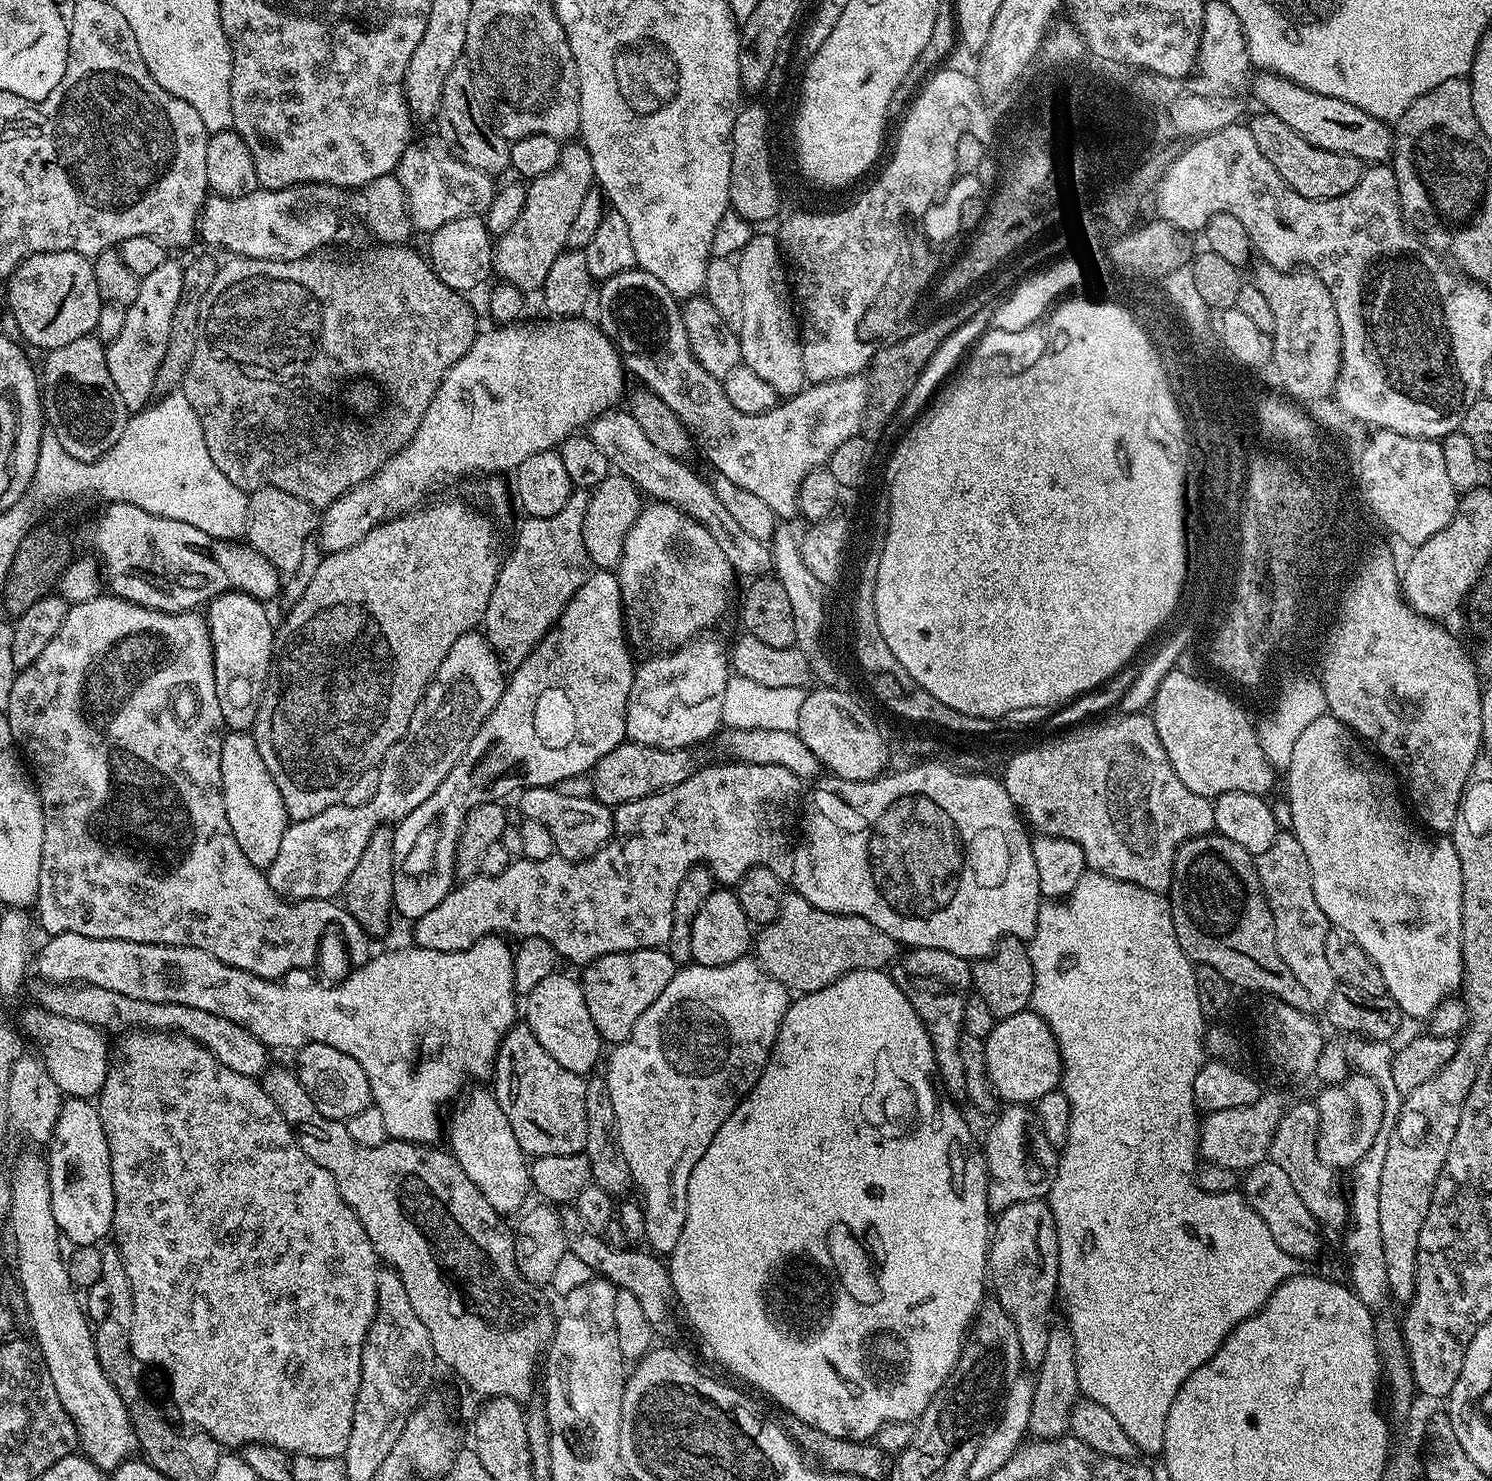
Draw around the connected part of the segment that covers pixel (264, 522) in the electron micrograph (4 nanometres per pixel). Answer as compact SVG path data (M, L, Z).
M259 488L248 496L248 547L262 554L266 562L276 567L277 573L292 572L304 560L304 551L308 548L308 539L313 539L318 528L318 512L302 498L286 494L286 490L277 488Z

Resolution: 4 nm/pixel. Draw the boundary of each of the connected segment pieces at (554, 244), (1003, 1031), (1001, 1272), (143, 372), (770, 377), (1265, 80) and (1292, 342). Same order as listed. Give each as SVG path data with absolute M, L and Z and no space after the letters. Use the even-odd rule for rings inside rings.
M579 142L565 143L561 147L560 157L554 166L554 170L542 174L538 179L527 185L525 205L522 206L521 214L510 226L510 230L500 234L495 241L492 250L492 266L495 275L501 281L520 288L520 291L524 294L530 294L535 288L536 291L543 289L546 274L550 274L550 266L554 266L554 258L558 258L558 254L562 254L568 248L570 226L578 215L578 206L582 206L582 198L593 189L593 186L592 163L586 146Z
M1025 1010L997 1019L992 1033L985 1041L985 1070L991 1091L1008 1104L1035 1105L1042 1094L1050 1094L1061 1087L1060 1044L1039 1011Z
M1047 1199L1018 1202L995 1217L988 1246L988 1274L990 1292L995 1303L1010 1314L1018 1330L1018 1346L1022 1346L1025 1369L1040 1367L1046 1358L1046 1338L1050 1327L1048 1315L1052 1303L1058 1300L1060 1283L1060 1251L1054 1214Z
M166 258L158 270L143 277L138 298L134 298L127 308L126 326L122 326L122 334L107 345L105 356L110 378L114 378L114 386L118 386L118 394L122 394L122 402L129 410L143 410L149 407L153 399L154 376L165 357L170 320L181 293L183 272L181 262Z
M757 231L746 242L738 254L736 269L742 277L742 326L740 337L740 359L743 367L754 370L758 378L763 378L769 386L774 386L777 397L797 396L806 386L802 366L802 332L798 327L798 316L794 311L794 300L790 295L790 280L786 275L786 264L777 237L768 232Z
M1260 74L1250 84L1250 92L1265 112L1273 112L1294 134L1302 134L1310 146L1330 150L1338 154L1350 154L1365 162L1384 162L1392 155L1393 129L1385 121L1374 118L1366 110L1346 102L1342 98L1330 98L1311 92L1302 84L1296 84L1285 76Z
M1263 262L1257 263L1254 282L1262 290L1274 313L1271 363L1280 375L1279 387L1300 402L1324 400L1336 391L1342 362L1342 338L1338 310L1326 282L1311 270L1285 270Z

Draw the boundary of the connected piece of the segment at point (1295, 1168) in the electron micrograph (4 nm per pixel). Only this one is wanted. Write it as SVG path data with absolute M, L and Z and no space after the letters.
M1315 1103L1296 1104L1292 1109L1289 1107L1274 1130L1270 1158L1275 1164L1282 1166L1282 1170L1286 1170L1294 1190L1298 1190L1298 1198L1306 1202L1306 1210L1310 1210L1316 1221L1325 1229L1343 1229L1349 1223L1349 1201L1346 1199L1345 1189L1340 1189L1340 1180L1336 1177L1339 1175L1318 1158L1316 1138L1319 1134Z

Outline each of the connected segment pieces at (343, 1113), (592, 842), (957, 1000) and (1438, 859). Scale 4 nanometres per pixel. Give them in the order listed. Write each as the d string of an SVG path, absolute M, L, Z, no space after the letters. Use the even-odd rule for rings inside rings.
M322 1042L303 1044L295 1053L294 1071L300 1084L306 1086L306 1094L322 1110L326 1118L348 1120L358 1110L366 1110L372 1104L370 1082L366 1082L366 1070L350 1058L350 1054L342 1054L342 1050L334 1050L334 1046L326 1046Z
M534 786L519 793L520 812L524 820L537 820L550 830L559 855L568 860L585 860L612 838L613 809L592 796L562 794L554 786Z
M908 948L905 953L891 965L892 981L898 990L902 990L902 994L906 994L906 998L910 998L910 1006L914 1006L918 1018L922 1018L930 1034L936 1075L943 1091L949 1097L964 1098L967 1094L966 1071L962 1066L959 1046L961 1033L964 1032L966 1002L972 988L972 964L958 958L958 954L937 948Z
M1330 714L1314 718L1314 722L1310 722L1310 726L1295 733L1295 740L1287 752L1288 812L1292 815L1290 830L1296 835L1298 842L1302 842L1306 862L1310 862L1314 898L1318 898L1318 906L1322 906L1322 914L1326 914L1329 925L1350 934L1350 938L1354 938L1354 942L1358 942L1358 946L1362 946L1362 950L1366 950L1366 954L1370 954L1370 962L1374 962L1374 966L1378 966L1378 970L1382 970L1382 982L1386 982L1387 995L1391 996L1394 1002L1398 1002L1401 1013L1405 1017L1413 1016L1414 1019L1421 1020L1421 1022L1427 1021L1431 1017L1432 1011L1441 1002L1449 999L1453 994L1459 993L1462 982L1462 970L1464 969L1460 949L1462 942L1462 865L1458 863L1458 850L1454 850L1451 839L1447 835L1425 834L1415 823L1412 825L1410 821L1404 820L1408 816L1409 809L1402 799L1401 789L1398 787L1393 773L1361 743L1352 729L1342 722L1338 722Z

